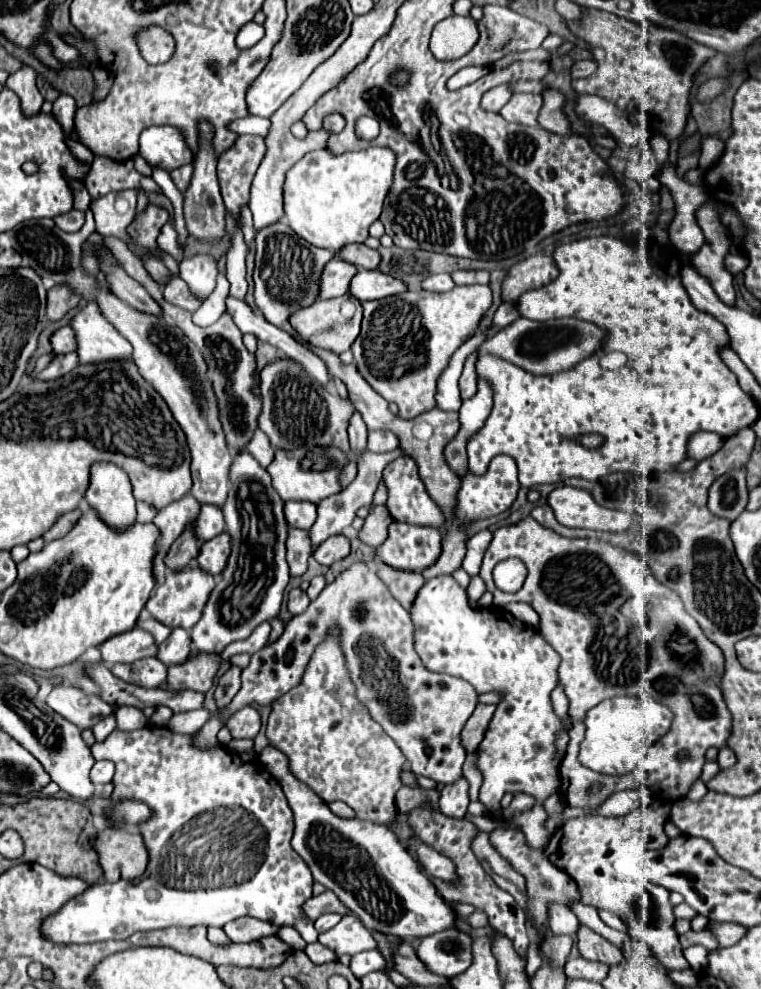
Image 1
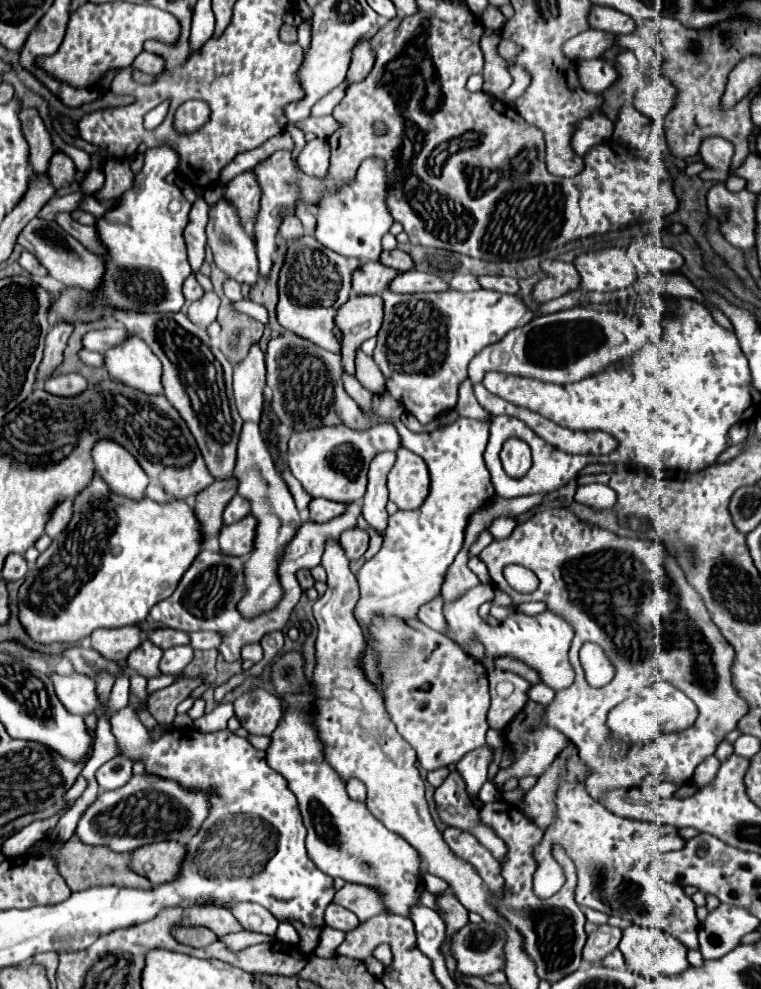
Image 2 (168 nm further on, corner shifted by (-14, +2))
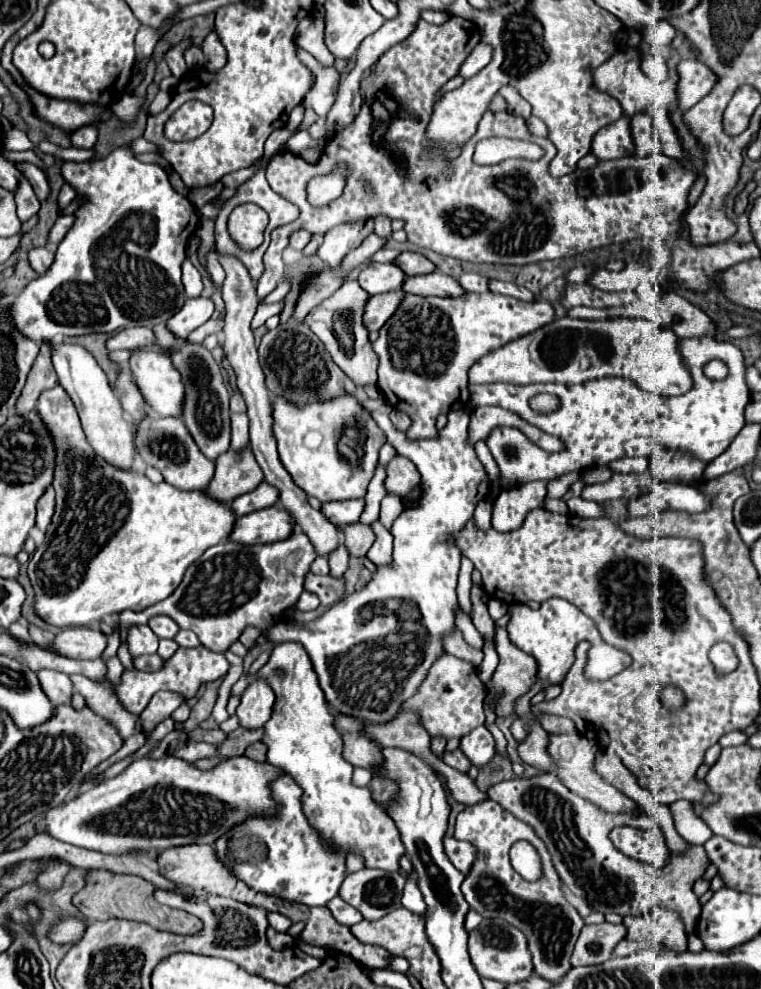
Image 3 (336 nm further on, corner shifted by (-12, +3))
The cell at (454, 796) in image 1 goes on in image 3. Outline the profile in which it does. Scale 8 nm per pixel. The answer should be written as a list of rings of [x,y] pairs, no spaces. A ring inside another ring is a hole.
[[[476,727],[474,731],[470,731],[470,735],[466,735],[460,741],[460,749],[474,767],[488,765],[492,761],[492,757],[496,755],[494,737],[490,735],[490,731],[486,727]]]

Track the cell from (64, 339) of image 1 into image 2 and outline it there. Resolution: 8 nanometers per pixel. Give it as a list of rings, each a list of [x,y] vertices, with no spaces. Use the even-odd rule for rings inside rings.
[[[106,328],[106,330],[98,330],[98,332],[88,332],[82,340],[84,348],[94,350],[104,354],[106,350],[122,344],[128,338],[128,330],[126,328]]]

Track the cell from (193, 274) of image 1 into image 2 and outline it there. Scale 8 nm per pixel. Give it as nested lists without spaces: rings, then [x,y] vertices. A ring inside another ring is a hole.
[[[206,292],[204,298],[200,298],[188,306],[186,316],[190,318],[192,324],[206,328],[208,324],[212,324],[216,320],[218,306],[220,306],[220,298],[214,292]]]

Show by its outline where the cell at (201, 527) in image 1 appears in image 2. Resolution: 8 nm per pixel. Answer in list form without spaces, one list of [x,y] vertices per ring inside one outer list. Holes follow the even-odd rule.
[[[234,496],[224,510],[224,524],[234,524],[248,514],[250,514],[250,502],[242,496]]]

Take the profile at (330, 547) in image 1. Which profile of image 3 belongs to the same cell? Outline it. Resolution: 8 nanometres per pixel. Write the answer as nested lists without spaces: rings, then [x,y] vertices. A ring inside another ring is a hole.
[[[350,523],[342,529],[342,533],[344,533],[344,547],[348,549],[350,557],[364,557],[374,543],[374,533],[370,525]]]

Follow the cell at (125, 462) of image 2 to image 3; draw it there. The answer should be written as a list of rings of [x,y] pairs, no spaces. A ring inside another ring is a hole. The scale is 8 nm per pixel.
[[[54,343],[52,359],[54,359],[52,363],[58,373],[60,385],[74,399],[74,405],[76,405],[80,421],[82,421],[84,435],[86,435],[90,447],[94,447],[94,453],[118,469],[126,469],[126,471],[132,469],[134,433],[132,433],[130,423],[124,419],[122,405],[116,399],[112,387],[108,385],[108,379],[106,379],[104,371],[100,369],[100,365],[96,363],[96,359],[84,347],[64,345],[64,343]]]

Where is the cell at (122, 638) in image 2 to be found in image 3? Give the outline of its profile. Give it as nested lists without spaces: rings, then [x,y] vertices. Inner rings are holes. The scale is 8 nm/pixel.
[[[76,627],[60,631],[54,639],[54,649],[72,659],[98,659],[106,649],[106,643],[108,637],[100,629]]]

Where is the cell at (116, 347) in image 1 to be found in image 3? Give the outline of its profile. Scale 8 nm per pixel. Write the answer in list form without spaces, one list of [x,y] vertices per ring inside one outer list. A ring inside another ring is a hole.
[[[152,349],[134,351],[128,359],[134,383],[142,391],[146,405],[160,417],[180,417],[184,385],[164,353]]]

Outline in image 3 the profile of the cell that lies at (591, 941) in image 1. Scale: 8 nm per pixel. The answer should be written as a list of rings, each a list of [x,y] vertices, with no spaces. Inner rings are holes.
[[[584,925],[572,953],[572,965],[598,965],[612,957],[612,949],[626,937],[624,925]]]

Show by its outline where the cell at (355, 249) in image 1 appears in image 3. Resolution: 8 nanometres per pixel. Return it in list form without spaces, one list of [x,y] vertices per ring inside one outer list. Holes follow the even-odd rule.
[[[400,253],[392,263],[402,267],[406,275],[424,275],[434,271],[434,265],[420,253]]]

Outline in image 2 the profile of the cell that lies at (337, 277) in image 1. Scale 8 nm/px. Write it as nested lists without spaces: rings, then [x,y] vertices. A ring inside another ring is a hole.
[[[366,262],[356,270],[352,290],[356,294],[380,294],[390,286],[390,282],[398,274],[398,270],[392,270],[380,262]]]

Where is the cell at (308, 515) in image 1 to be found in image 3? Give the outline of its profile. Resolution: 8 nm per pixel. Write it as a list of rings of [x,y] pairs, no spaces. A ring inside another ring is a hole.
[[[364,499],[330,501],[322,505],[322,515],[326,515],[326,519],[330,519],[334,525],[348,525],[358,521],[362,509],[364,509]]]

